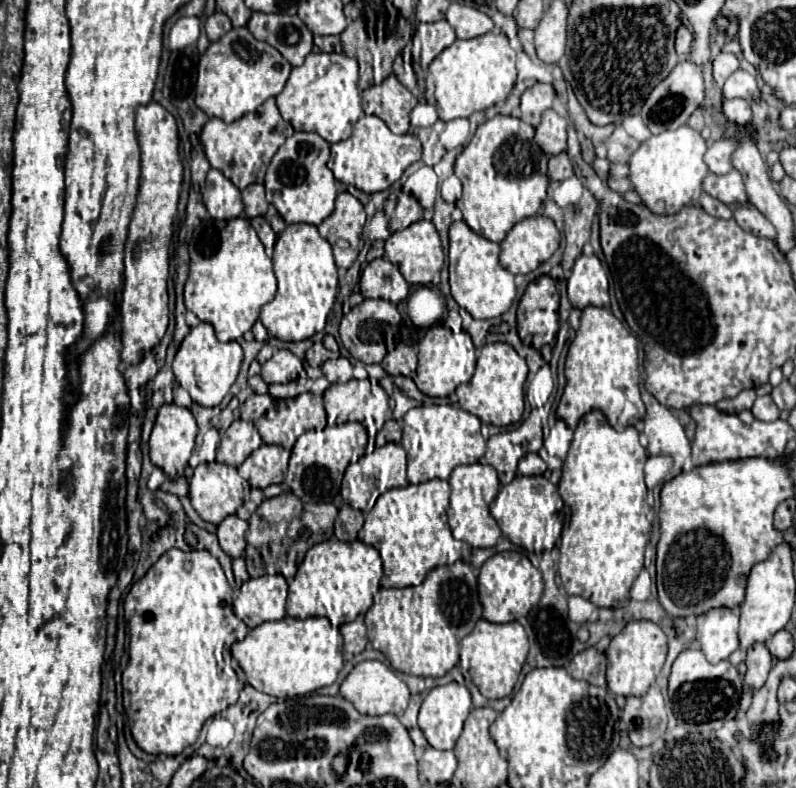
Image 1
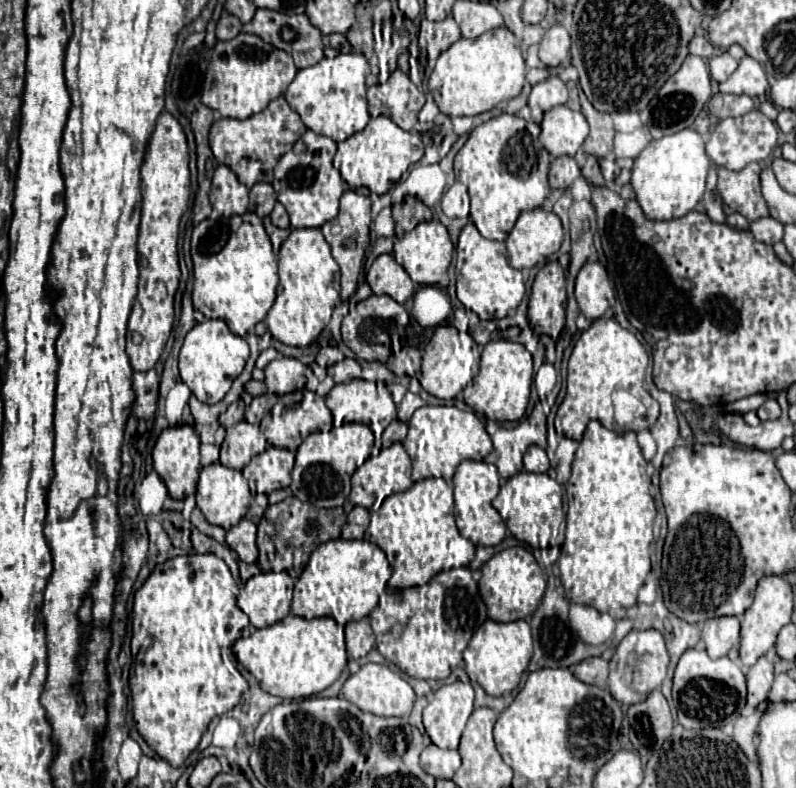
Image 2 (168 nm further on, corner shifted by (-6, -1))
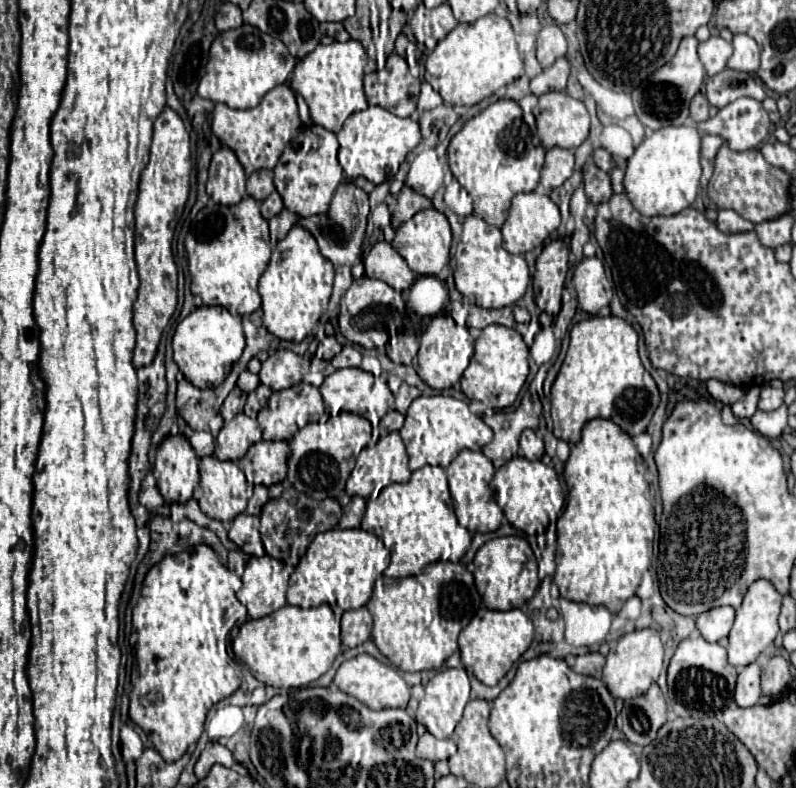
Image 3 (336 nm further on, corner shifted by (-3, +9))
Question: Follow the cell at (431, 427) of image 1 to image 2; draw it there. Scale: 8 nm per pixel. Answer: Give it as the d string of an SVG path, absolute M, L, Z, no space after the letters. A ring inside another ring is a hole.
M426 405L416 409L412 419L408 421L408 437L404 447L412 459L412 481L420 481L426 477L442 477L452 481L456 467L466 461L482 461L492 451L492 441L472 410L462 410L446 405Z

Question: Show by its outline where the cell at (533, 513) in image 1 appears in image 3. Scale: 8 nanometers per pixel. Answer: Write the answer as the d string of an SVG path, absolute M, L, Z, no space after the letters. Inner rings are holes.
M513 457L499 467L491 481L491 491L509 523L527 535L545 533L565 505L565 495L555 469L543 461L529 461L525 457Z

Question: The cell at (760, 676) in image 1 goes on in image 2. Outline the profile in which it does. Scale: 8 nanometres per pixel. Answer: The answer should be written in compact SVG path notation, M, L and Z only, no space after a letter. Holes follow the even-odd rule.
M766 655L760 657L758 663L750 667L746 681L748 681L748 705L756 707L758 703L764 703L774 683L774 663Z

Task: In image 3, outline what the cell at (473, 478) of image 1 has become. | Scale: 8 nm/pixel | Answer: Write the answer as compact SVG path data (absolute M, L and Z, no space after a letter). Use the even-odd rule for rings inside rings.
M463 449L447 467L455 515L457 515L459 523L463 527L467 527L471 533L489 533L489 531L495 531L501 525L503 511L495 503L495 497L489 489L493 473L495 473L493 463L481 451L471 451L471 449Z

